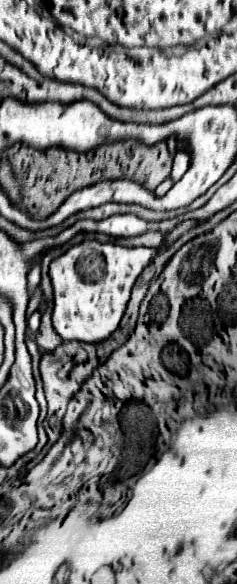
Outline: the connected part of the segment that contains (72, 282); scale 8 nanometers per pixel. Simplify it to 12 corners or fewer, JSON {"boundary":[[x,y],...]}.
{"boundary":[[86,240],[50,266],[62,340],[104,342],[156,250]]}

